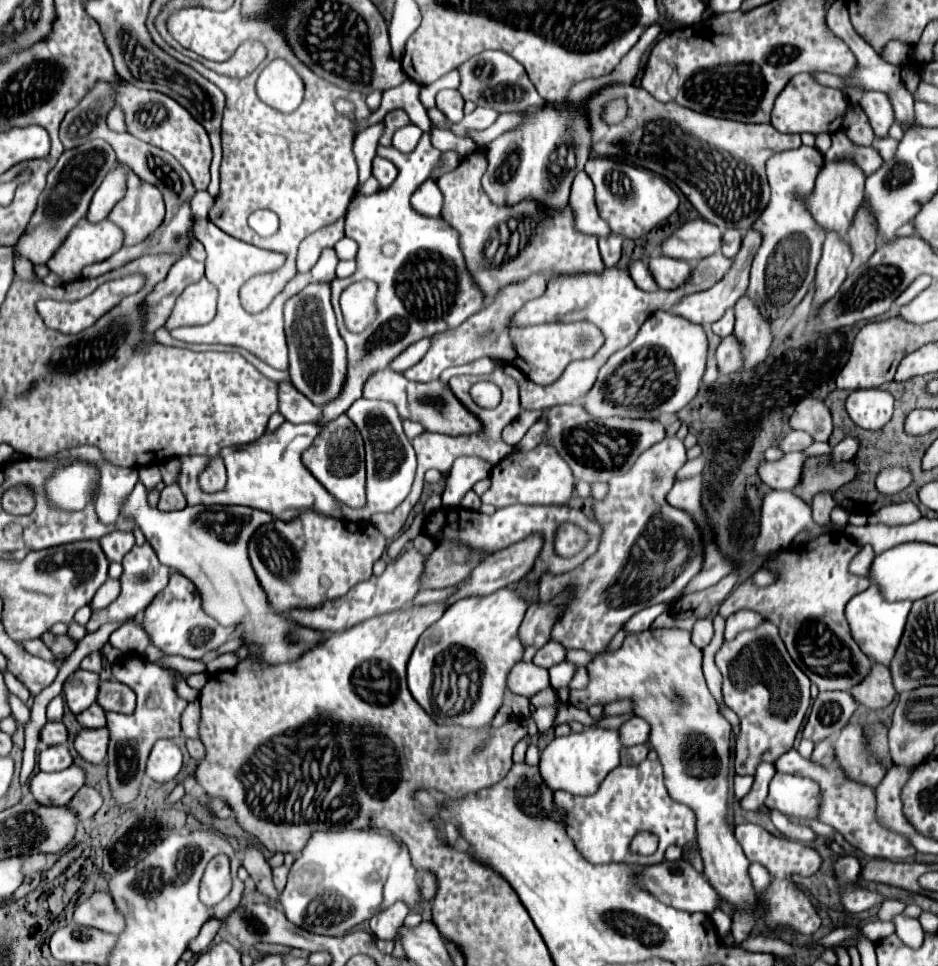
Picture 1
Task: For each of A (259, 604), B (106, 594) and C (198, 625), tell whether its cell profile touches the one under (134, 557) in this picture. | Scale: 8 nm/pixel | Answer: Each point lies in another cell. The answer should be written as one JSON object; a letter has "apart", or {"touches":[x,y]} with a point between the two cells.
{"A":{"touches":[158,555]},"B":{"touches":[114,599]},"C":{"touches":[158,593]}}

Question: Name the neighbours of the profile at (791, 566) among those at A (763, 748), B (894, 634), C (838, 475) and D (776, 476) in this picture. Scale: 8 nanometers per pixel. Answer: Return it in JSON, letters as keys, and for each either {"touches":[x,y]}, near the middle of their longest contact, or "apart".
{"A":{"touches":[787,649]},"B":{"touches":[850,627]},"C":"apart","D":"apart"}

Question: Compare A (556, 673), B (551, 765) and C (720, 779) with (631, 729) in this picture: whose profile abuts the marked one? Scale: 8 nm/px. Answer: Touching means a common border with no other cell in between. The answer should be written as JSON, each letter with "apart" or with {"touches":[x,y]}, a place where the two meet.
{"A":"apart","B":{"touches":[620,737]},"C":{"touches":[647,723]}}

